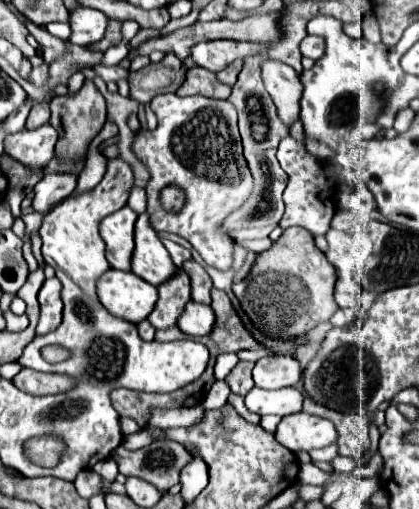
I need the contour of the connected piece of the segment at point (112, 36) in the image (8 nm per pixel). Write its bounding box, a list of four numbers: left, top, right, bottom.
[89,20,123,52]

